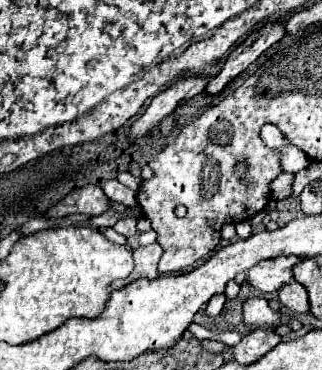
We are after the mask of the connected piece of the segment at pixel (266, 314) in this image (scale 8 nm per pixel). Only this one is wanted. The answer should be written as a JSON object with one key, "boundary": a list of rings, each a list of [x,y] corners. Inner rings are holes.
{"boundary":[[[251,297],[243,303],[243,319],[249,325],[271,325],[277,327],[281,323],[281,313],[273,311],[263,297]]]}

